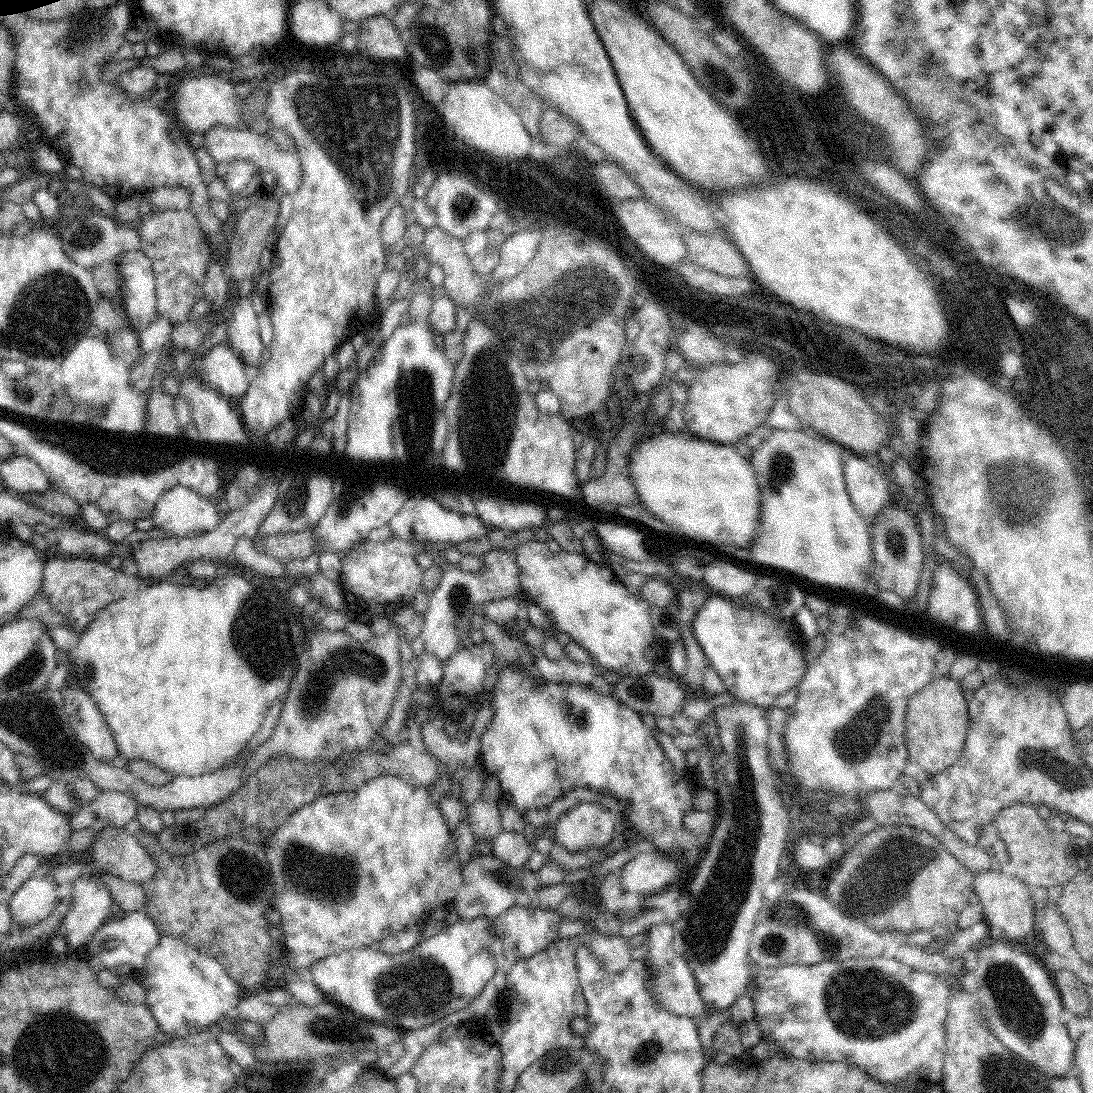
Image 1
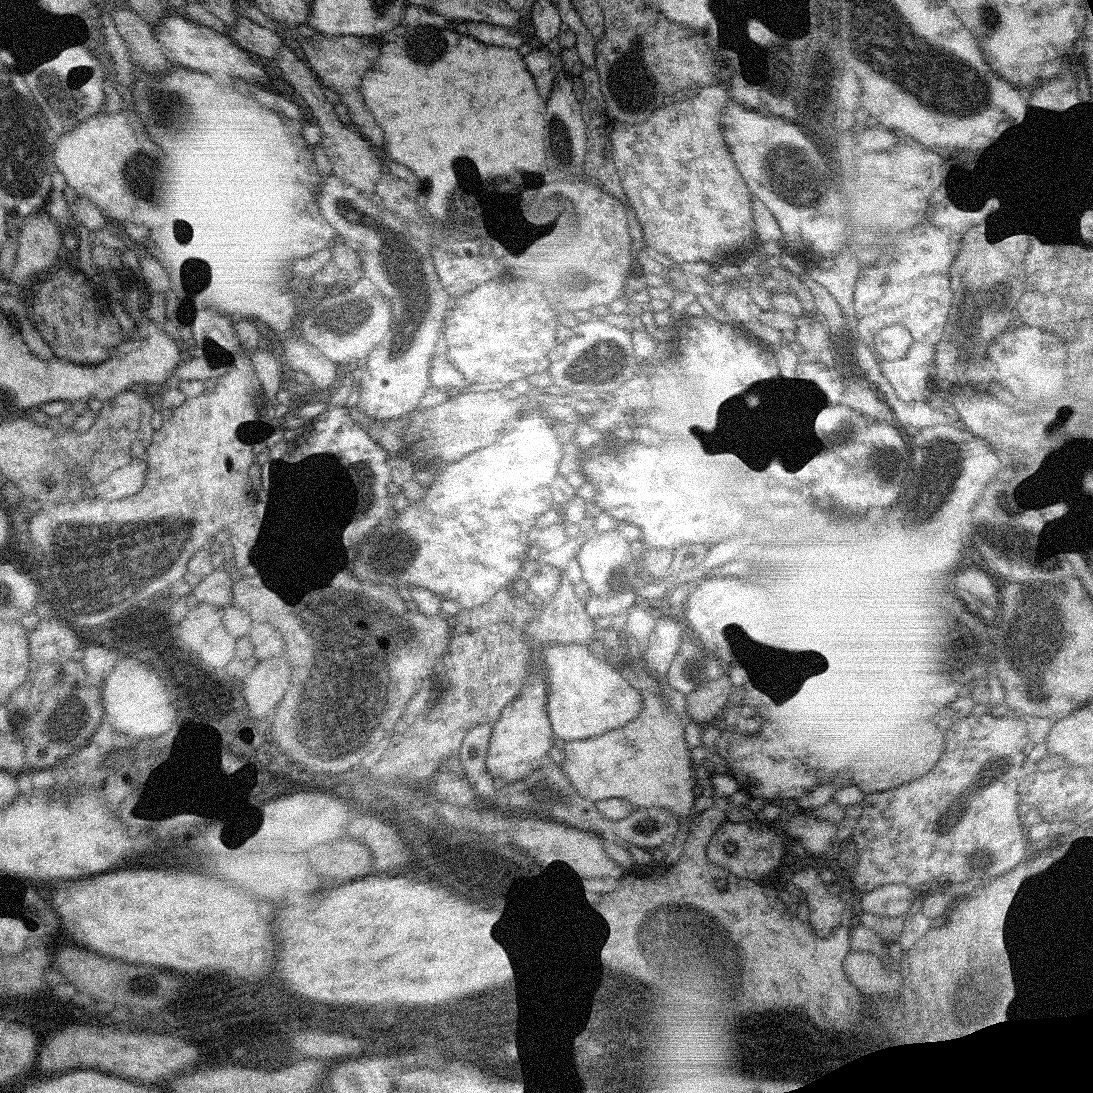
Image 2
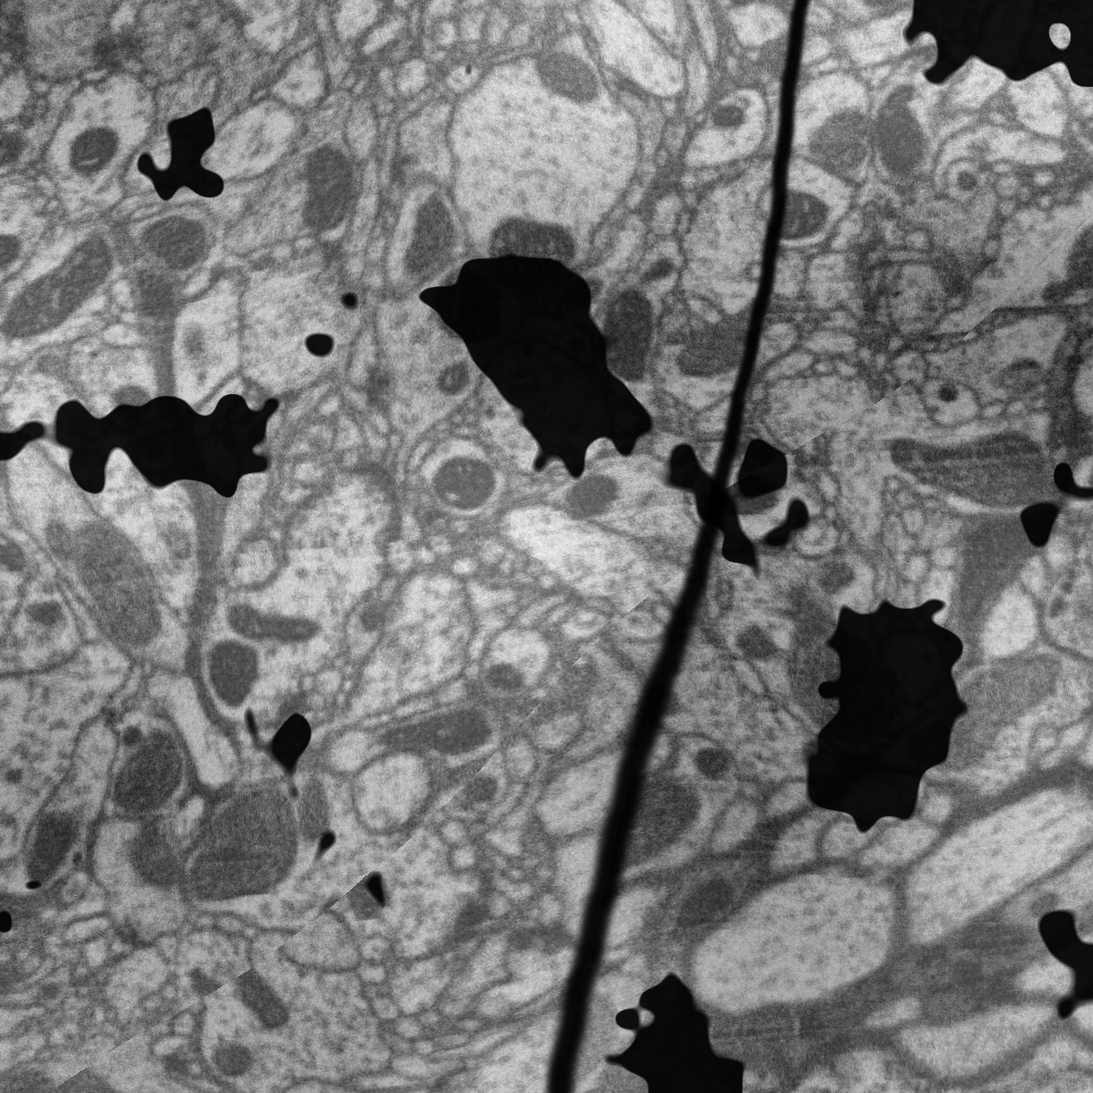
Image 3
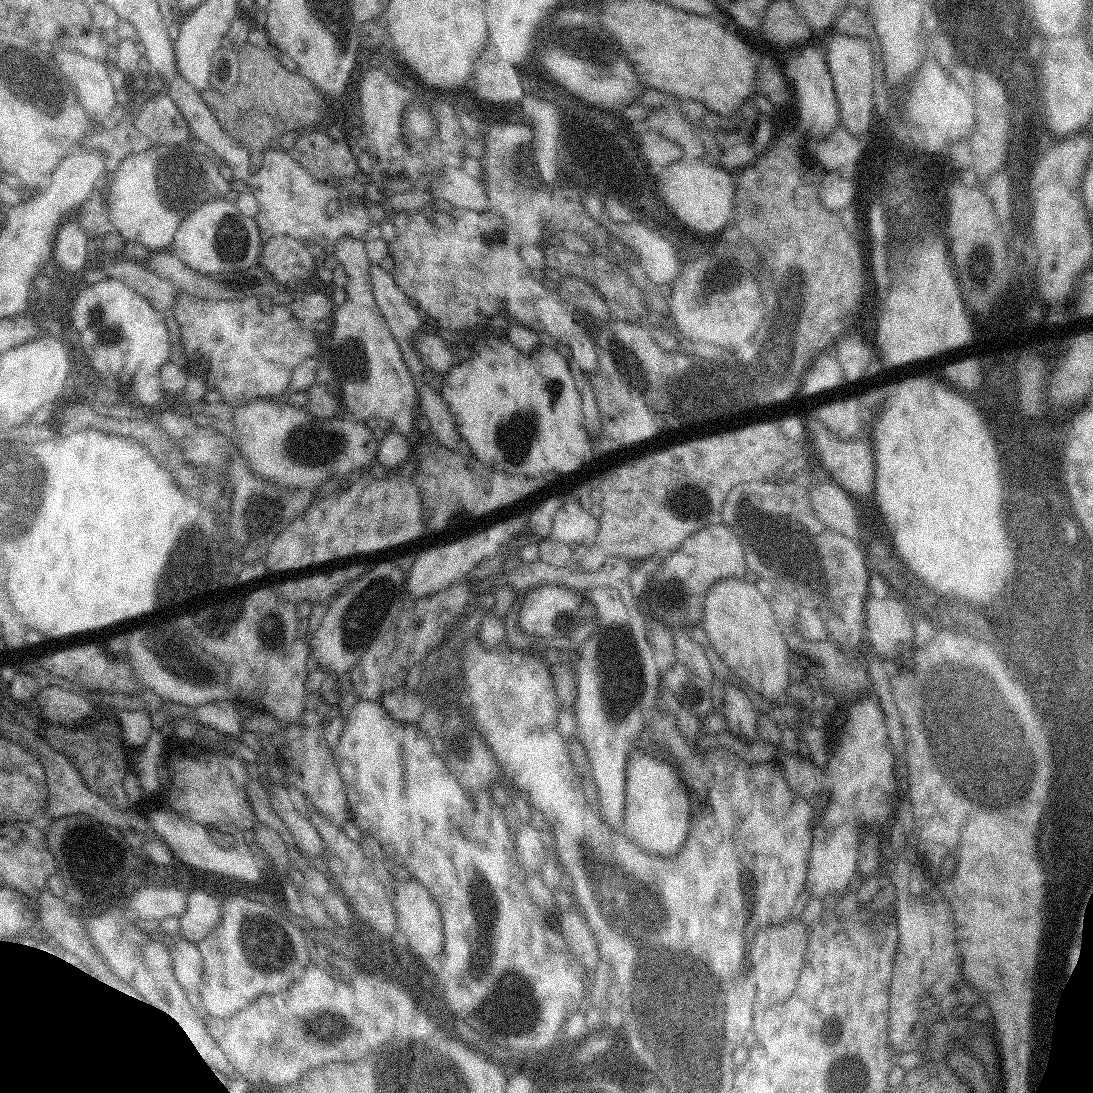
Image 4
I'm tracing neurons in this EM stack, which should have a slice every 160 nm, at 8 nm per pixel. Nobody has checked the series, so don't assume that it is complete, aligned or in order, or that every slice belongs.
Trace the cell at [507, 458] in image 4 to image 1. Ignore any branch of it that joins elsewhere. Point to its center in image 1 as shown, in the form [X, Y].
[394, 425]

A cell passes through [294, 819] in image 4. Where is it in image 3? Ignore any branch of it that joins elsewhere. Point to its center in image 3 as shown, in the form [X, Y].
[243, 513]

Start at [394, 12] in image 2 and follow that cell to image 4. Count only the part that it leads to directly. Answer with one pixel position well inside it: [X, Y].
[27, 376]

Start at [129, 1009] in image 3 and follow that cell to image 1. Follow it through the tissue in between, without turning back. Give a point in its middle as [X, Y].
[1007, 904]

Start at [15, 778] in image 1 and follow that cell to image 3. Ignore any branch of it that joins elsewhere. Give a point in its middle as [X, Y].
[442, 5]

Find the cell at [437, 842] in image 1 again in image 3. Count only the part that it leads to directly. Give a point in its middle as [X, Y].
[299, 330]

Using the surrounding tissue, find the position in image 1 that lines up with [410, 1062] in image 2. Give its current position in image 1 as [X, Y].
[988, 240]

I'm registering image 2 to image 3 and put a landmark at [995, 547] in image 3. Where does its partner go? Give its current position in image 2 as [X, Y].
[138, 634]

